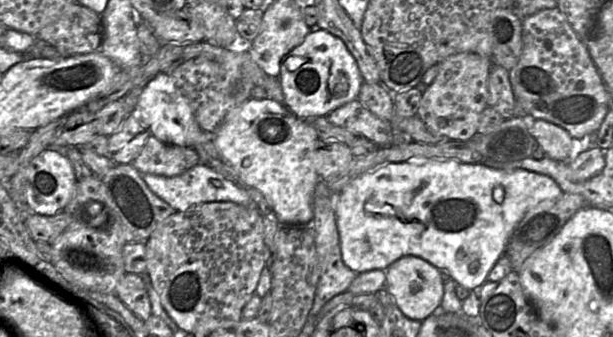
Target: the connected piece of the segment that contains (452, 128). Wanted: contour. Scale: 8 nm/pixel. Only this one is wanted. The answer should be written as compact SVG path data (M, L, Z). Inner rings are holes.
M465 52L447 57L439 65L434 81L423 93L417 115L434 133L452 140L468 141L478 133L481 113L489 107L490 58Z

